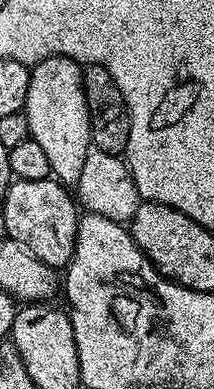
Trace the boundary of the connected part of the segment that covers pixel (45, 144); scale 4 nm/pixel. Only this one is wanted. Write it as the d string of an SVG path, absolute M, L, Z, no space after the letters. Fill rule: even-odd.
M66 57L45 59L37 63L30 72L30 87L26 91L28 104L22 111L28 116L31 140L36 141L46 154L46 159L50 159L52 177L72 187L82 175L82 163L86 163L86 155L93 144L84 94L84 74L80 71L64 74L68 68L70 62Z

